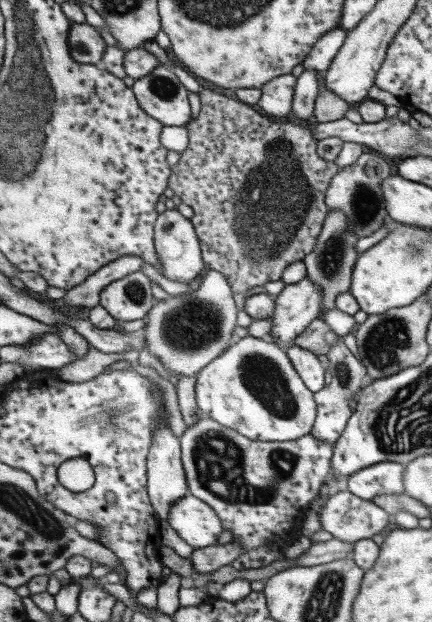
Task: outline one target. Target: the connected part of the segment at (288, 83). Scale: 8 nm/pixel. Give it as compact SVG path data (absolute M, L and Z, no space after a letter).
M293 74L278 76L265 84L258 106L269 116L285 119L294 108L295 89L298 78Z

